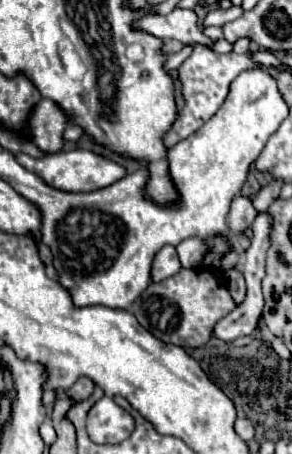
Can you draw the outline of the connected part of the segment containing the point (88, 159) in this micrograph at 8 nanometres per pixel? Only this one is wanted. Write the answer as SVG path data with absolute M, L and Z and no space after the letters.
M75 149L75 151L65 151L65 153L51 153L51 155L43 155L37 159L21 153L21 155L17 155L17 161L25 169L41 175L41 179L45 179L45 183L49 183L51 187L57 187L57 189L69 191L69 193L97 191L101 187L107 187L109 183L115 183L117 179L121 179L125 175L125 169L121 165L117 165L101 155L95 155L91 151L83 151L83 149L81 151Z

